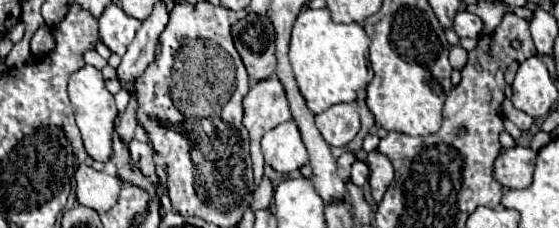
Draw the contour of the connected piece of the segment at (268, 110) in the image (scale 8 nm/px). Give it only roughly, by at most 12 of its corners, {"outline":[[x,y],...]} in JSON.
{"outline":[[279,78],[259,80],[243,98],[255,184],[263,178],[261,136],[291,112]]}

